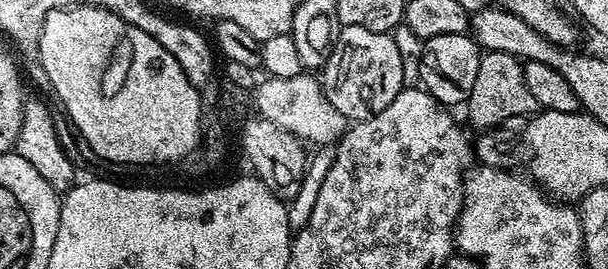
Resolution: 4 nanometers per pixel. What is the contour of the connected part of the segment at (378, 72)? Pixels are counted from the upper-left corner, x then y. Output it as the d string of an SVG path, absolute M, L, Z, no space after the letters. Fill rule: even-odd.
M365 26L340 27L329 58L321 69L321 83L325 98L329 98L349 122L381 114L381 110L403 91L403 52L395 38L390 32L365 30Z

